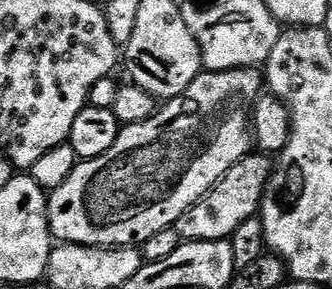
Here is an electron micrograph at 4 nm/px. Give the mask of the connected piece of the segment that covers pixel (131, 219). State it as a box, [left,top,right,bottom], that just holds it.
[48,69,264,247]

